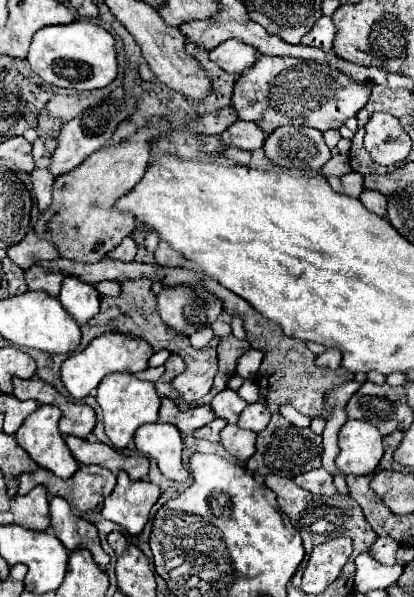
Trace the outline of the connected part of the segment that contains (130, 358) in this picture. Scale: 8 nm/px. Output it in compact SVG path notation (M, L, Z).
M104 333L104 335L96 337L84 351L70 355L62 363L62 383L64 383L66 391L74 399L80 401L86 395L94 393L96 387L100 385L102 377L108 373L116 373L116 371L138 373L138 371L148 369L148 359L152 353L154 353L152 347L138 337L130 337L130 335L122 335L122 333Z

